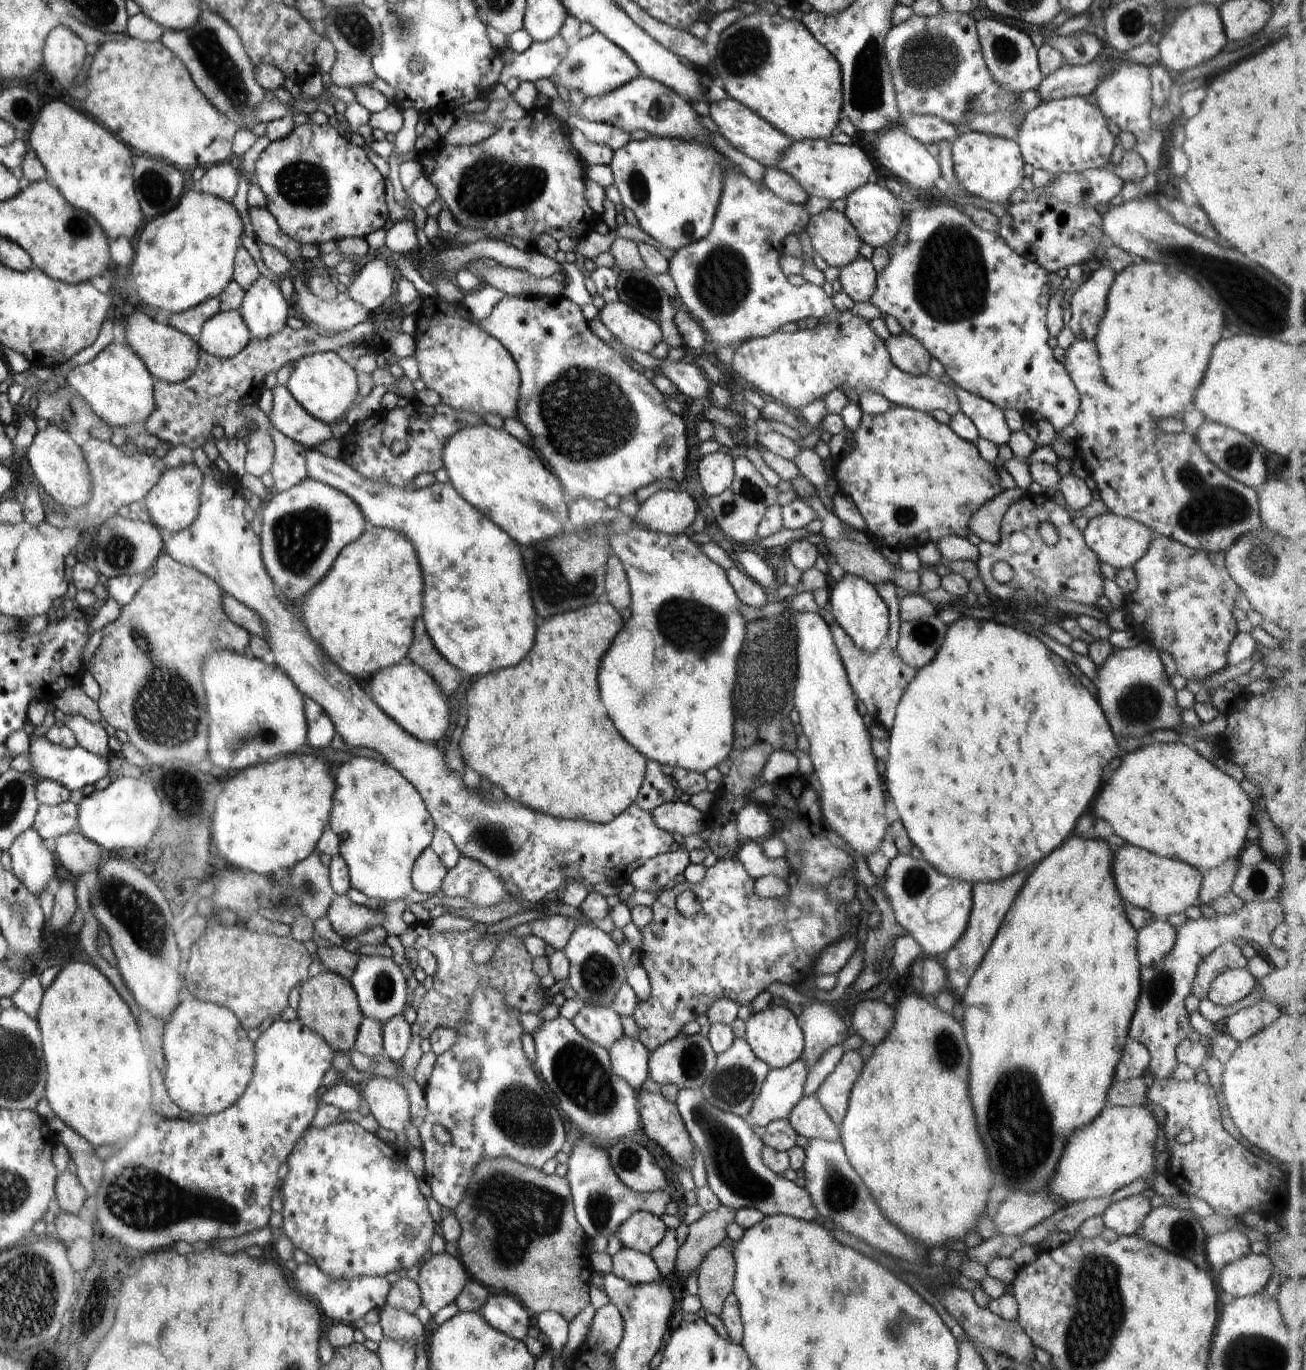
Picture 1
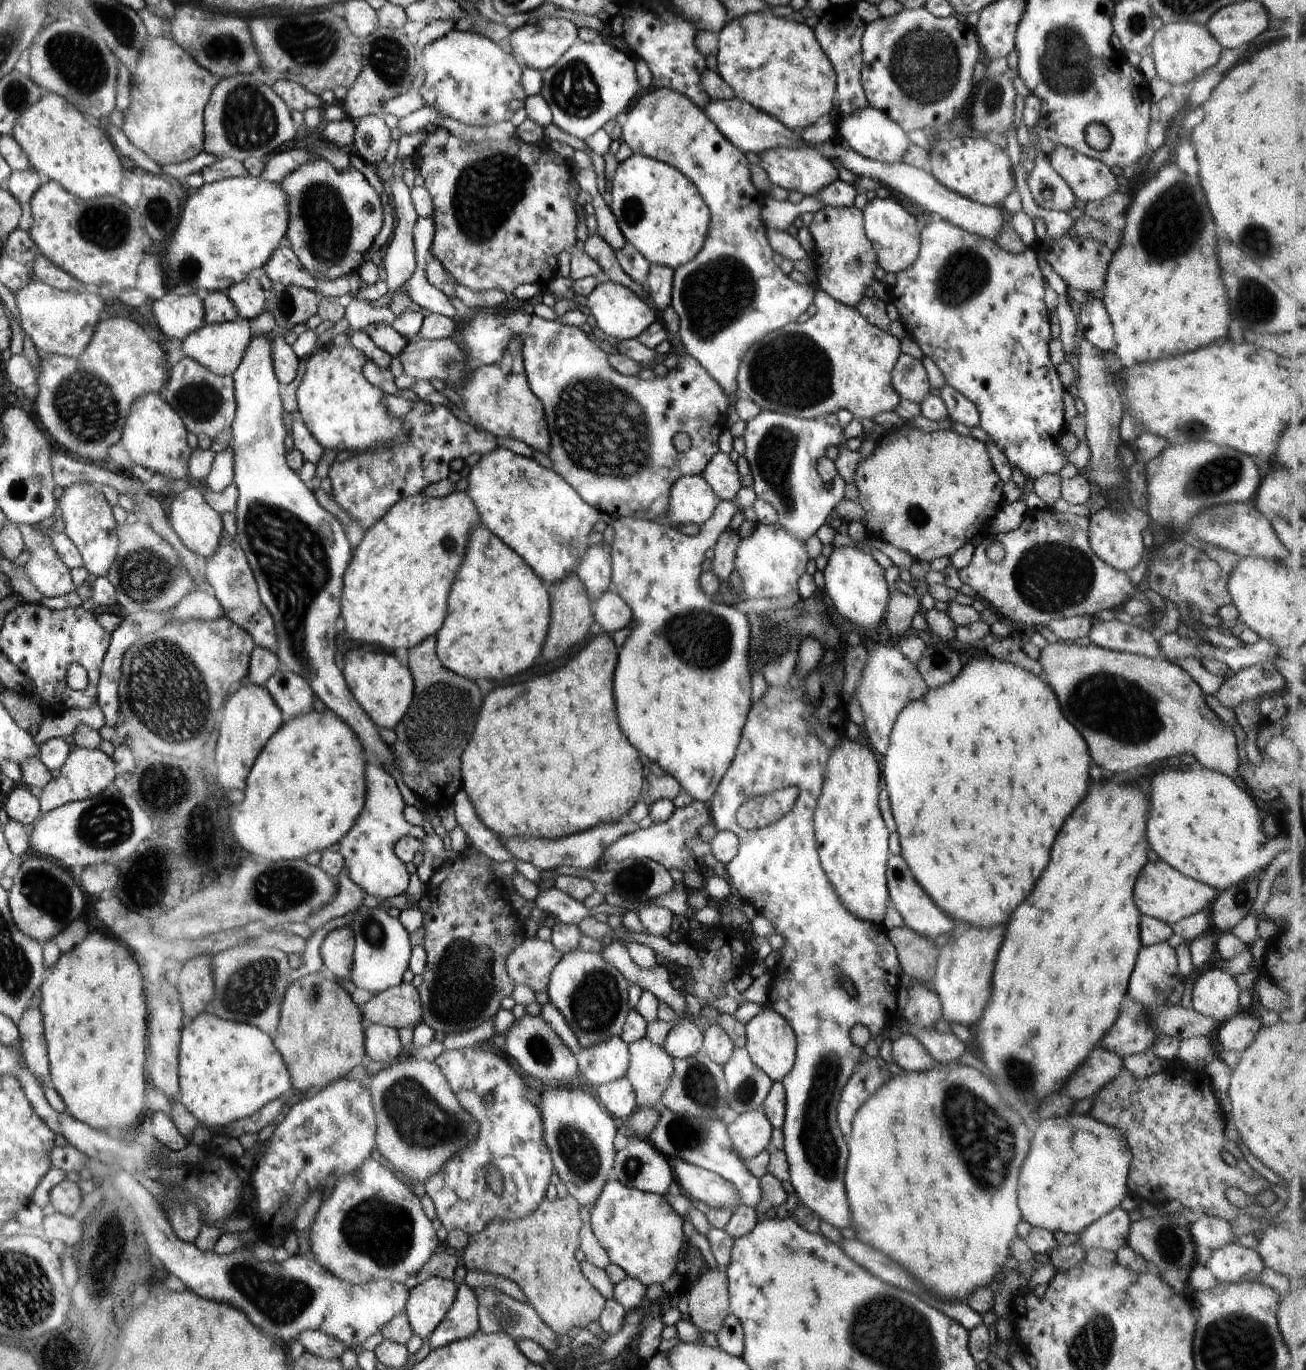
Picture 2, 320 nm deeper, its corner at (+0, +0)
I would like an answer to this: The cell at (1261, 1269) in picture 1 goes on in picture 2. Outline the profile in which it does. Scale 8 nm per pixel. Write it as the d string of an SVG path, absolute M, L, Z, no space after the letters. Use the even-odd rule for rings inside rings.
M1230 1242L1212 1251L1205 1265L1218 1282L1239 1283L1256 1281L1264 1263L1256 1249L1249 1249L1240 1242Z

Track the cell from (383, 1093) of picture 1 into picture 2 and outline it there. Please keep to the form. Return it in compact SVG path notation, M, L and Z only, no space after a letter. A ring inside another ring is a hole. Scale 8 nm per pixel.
M406 1058L373 1075L370 1091L376 1115L380 1160L410 1182L425 1182L453 1156L477 1141L480 1123L462 1108L434 1061Z

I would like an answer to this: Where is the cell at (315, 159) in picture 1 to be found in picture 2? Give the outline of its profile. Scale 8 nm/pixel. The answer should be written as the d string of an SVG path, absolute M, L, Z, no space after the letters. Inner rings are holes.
M319 158L300 166L279 183L288 197L289 225L285 241L291 244L301 266L315 278L323 276L330 280L356 272L364 252L384 224L381 199L364 174L352 165L337 170L326 159Z

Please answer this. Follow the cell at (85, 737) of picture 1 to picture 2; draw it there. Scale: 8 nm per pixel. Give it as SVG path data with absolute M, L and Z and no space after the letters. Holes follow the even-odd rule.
M76 749L68 755L66 762L57 770L59 777L50 782L41 790L39 796L40 812L50 812L66 803L83 801L100 794L120 774L117 764L112 757L98 749Z

